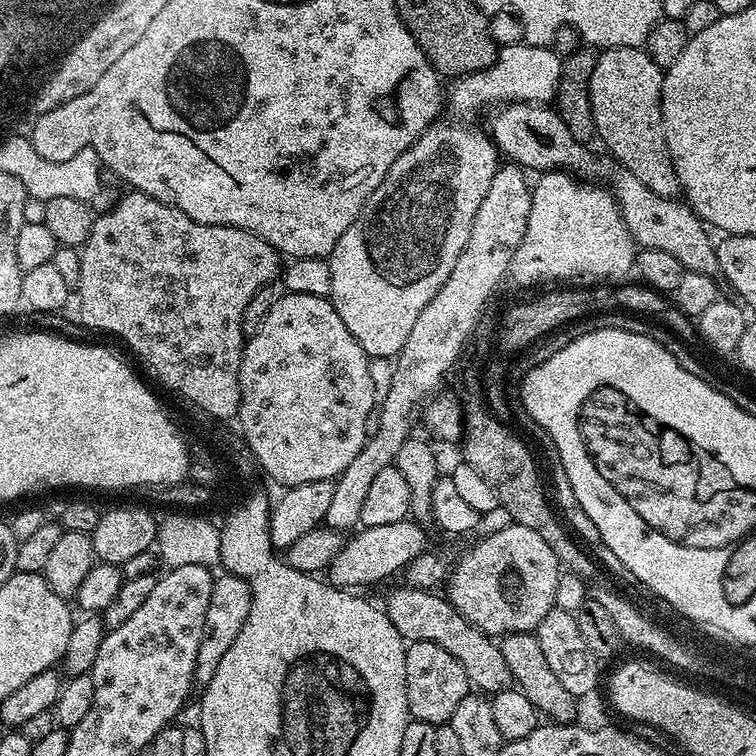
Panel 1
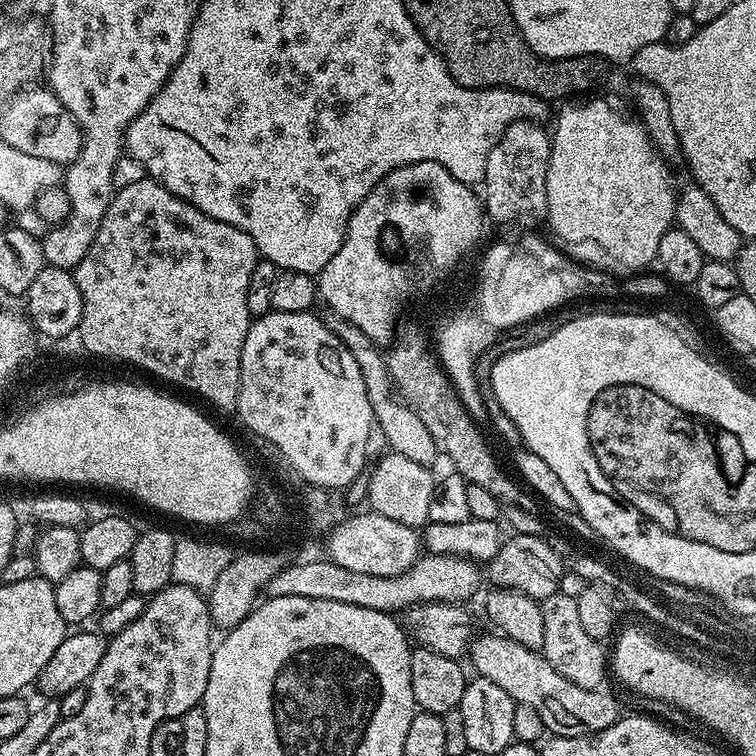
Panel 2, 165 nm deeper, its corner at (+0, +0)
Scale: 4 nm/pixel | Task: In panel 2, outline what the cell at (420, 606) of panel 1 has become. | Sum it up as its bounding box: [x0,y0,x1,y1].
[466,635,622,736]

